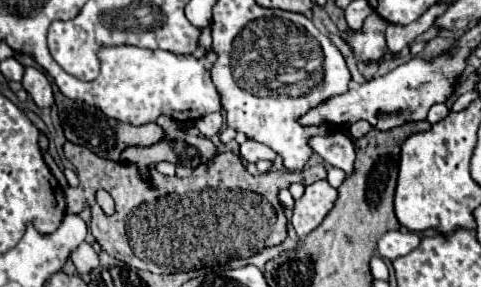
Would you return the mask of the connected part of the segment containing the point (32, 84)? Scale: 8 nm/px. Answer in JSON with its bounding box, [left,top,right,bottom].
[23,68,53,108]

